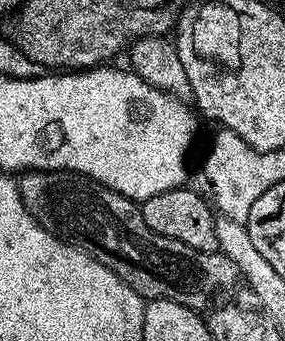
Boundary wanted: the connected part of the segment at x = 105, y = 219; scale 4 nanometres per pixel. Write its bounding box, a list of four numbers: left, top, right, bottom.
[17,170,239,308]

